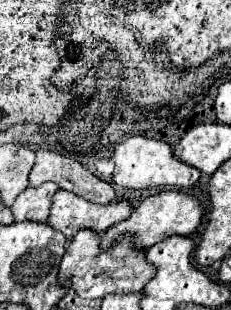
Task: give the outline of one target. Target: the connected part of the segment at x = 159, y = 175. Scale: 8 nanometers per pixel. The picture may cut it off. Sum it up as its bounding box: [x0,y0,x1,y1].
[113,135,201,189]

